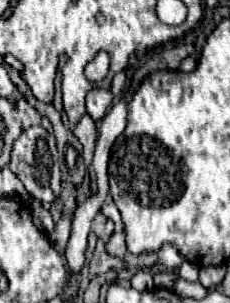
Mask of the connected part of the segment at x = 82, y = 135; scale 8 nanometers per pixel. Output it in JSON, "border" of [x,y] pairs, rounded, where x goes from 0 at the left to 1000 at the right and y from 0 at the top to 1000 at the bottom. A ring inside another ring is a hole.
{"border":[[[365,380],[339,413],[313,426],[313,439],[339,452],[339,465],[357,472],[365,498],[357,498],[357,518],[365,518],[365,545],[383,551],[391,578],[400,578],[400,630],[417,624],[409,617],[409,571],[400,571],[400,512],[409,512],[409,479],[417,479],[417,413],[400,399],[391,380]]]}

